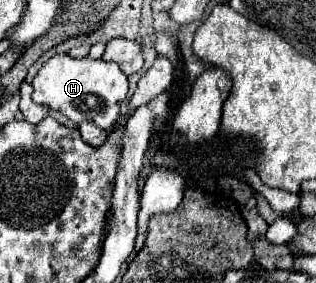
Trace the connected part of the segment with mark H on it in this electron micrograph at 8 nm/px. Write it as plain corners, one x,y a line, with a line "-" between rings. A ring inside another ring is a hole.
57,54
47,60
35,76
35,102
45,104
73,122
81,124
85,120
95,122
99,128
111,130
119,120
119,108
129,90
127,76
119,70
117,62
93,60
93,58
73,58
69,54

